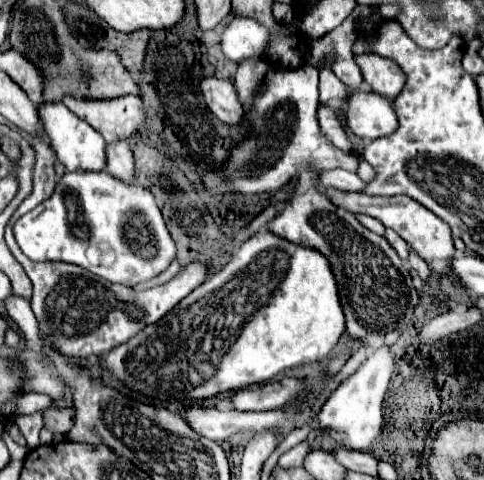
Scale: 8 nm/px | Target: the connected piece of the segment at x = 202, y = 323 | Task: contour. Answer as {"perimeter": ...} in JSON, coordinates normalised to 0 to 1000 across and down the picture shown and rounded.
{"perimeter":[[[541,473],[496,510],[455,569],[405,598],[326,673],[298,681],[277,706],[207,744],[202,756],[260,806],[302,827],[335,835],[426,831],[521,798],[550,798],[591,769],[674,748],[711,694],[711,673],[698,594],[678,540],[645,515],[599,506]]]}

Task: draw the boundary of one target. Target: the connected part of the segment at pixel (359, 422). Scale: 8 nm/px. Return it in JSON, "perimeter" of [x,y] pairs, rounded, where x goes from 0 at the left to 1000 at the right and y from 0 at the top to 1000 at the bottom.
{"perimeter":[[[789,719],[773,727],[760,748],[744,760],[744,769],[719,785],[702,806],[682,823],[682,831],[669,840],[657,881],[669,898],[678,894],[682,910],[707,927],[719,927],[727,935],[756,935],[769,927],[785,902],[789,902],[789,844],[793,844],[793,823],[802,815],[806,785],[814,777],[814,740],[802,719]]]}

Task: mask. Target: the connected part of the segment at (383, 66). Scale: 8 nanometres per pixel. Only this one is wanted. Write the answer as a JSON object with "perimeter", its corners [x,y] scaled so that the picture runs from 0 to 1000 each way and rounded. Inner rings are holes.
{"perimeter":[[[764,110],[764,115],[736,115],[736,131],[748,148],[752,169],[769,181],[769,190],[802,206],[814,206],[831,190],[839,156],[814,127]]]}

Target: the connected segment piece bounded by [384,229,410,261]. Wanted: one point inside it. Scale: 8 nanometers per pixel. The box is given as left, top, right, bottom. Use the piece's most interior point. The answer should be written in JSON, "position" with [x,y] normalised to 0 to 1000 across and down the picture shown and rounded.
{"position":[826,510]}

